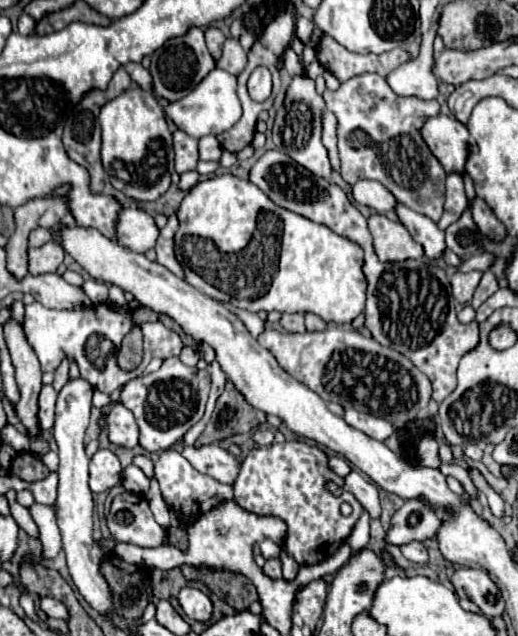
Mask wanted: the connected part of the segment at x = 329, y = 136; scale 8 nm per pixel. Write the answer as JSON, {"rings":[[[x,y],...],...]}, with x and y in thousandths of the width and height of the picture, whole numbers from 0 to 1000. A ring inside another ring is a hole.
{"rings":[[[637,175],[622,178],[622,225],[633,234],[641,269],[656,269],[656,250],[653,250],[653,231],[649,231],[649,184]]]}

